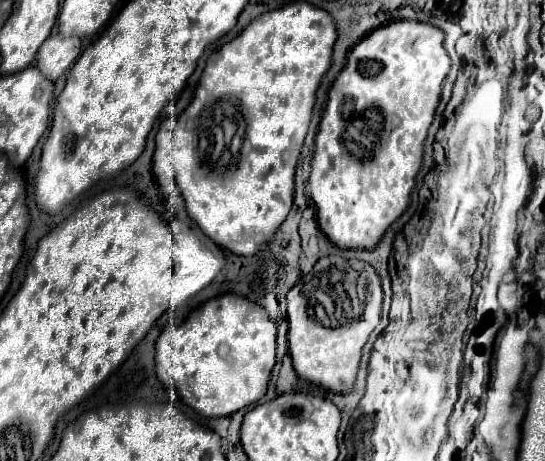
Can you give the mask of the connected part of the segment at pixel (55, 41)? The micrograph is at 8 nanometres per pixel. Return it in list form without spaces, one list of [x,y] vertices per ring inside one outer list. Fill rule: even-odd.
[[[64,35],[48,37],[38,51],[36,65],[44,73],[44,77],[56,81],[74,65],[80,51],[82,49],[78,37],[64,37]]]

